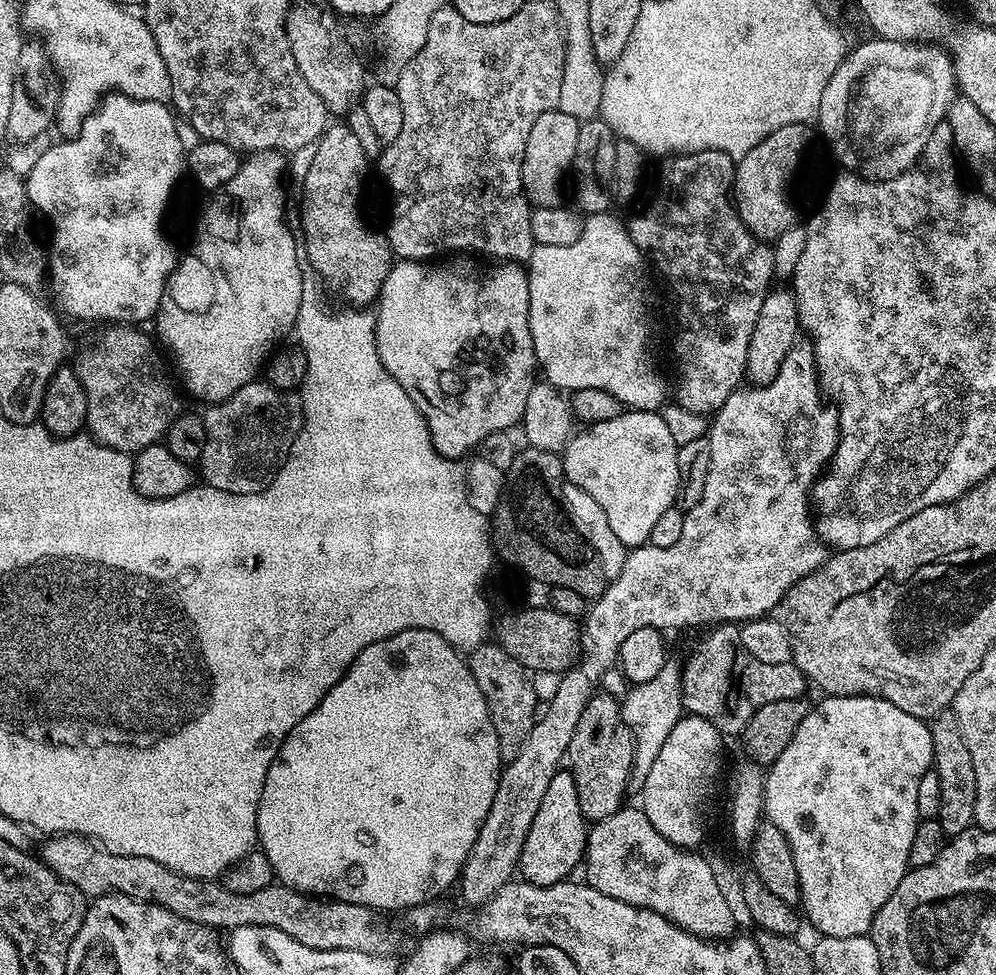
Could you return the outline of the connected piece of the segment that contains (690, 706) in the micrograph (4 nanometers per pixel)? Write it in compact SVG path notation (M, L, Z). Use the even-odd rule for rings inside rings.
M724 622L712 630L705 640L697 642L696 649L688 656L688 661L683 661L680 685L684 690L685 709L693 716L704 716L725 737L739 737L750 722L750 718L754 718L754 714L758 714L758 710L762 710L766 702L782 702L782 698L801 698L805 695L804 691L809 691L808 680L802 674L802 670L798 670L796 664L789 662L769 666L766 662L758 662L754 654L746 651L742 646L740 628L735 623Z

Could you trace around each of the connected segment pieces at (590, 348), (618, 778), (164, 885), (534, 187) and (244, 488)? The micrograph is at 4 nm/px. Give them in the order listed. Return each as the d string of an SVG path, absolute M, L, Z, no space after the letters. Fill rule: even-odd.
M611 211L591 213L591 215L584 220L582 234L578 234L578 239L576 239L571 246L542 246L541 244L537 244L536 247L533 248L530 258L526 262L528 289L530 290L530 314L528 315L530 318L530 338L534 338L534 354L536 355L536 363L539 371L542 373L543 379L547 381L547 383L552 384L558 389L567 390L569 393L577 392L578 390L606 390L606 394L614 394L614 398L618 398L618 402L625 409L638 412L655 412L664 407L670 396L670 388L669 385L668 388L664 385L664 380L660 377L659 370L652 365L652 356L648 353L648 292L644 289L644 264L646 268L646 257L644 253L641 252L640 247L638 247L634 242L634 238L632 238L628 233L627 223L625 223L623 219L620 221L618 217L612 215L613 213Z
M603 694L593 696L582 718L578 718L566 757L567 763L572 763L570 771L574 786L578 786L578 806L582 806L585 821L605 820L619 808L625 807L624 791L630 788L635 753L634 733L624 720L621 701Z
M52 834L38 851L39 859L54 874L58 874L66 882L70 882L76 889L83 892L85 897L95 898L107 896L110 892L119 892L122 896L135 896L137 900L145 904L157 904L182 918L186 918L195 924L203 924L205 928L213 930L231 930L238 926L274 926L274 930L282 930L290 934L290 938L304 943L306 946L314 946L314 950L358 950L371 956L391 953L396 944L396 936L391 932L392 928L387 924L383 915L377 914L373 909L361 904L351 904L331 898L309 896L302 892L296 892L293 888L286 888L279 882L274 882L262 890L254 890L254 894L234 894L223 883L216 880L199 880L198 878L186 878L151 858L132 858L122 854L107 852L95 841L87 836L73 836L71 834Z
M552 108L541 114L530 129L530 138L526 138L526 154L522 158L522 186L524 196L533 209L561 207L564 175L569 175L572 166L580 125L581 121L570 118L570 114L562 114L559 108Z
M253 382L242 386L242 390L238 390L230 398L207 405L202 415L206 426L206 446L202 446L198 461L199 475L207 487L226 490L230 494L254 494L269 488L304 425L304 407L299 391L287 392L267 382Z

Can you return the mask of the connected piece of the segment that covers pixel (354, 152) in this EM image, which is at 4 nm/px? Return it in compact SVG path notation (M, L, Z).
M347 122L329 123L328 127L324 129L320 139L315 143L316 149L314 150L314 158L310 158L307 162L306 174L302 178L302 184L304 184L304 197L300 200L300 228L304 231L304 240L302 236L302 250L308 254L308 260L311 269L320 277L321 281L329 289L332 288L341 296L341 301L347 302L352 306L368 306L373 303L379 297L382 290L382 282L386 282L386 274L390 271L394 263L394 257L392 254L392 248L388 245L388 237L383 231L380 232L371 224L370 221L364 217L364 208L360 205L360 199L364 196L364 179L368 176L368 164L370 164L370 158L366 154L366 150L362 150L362 146L358 143L358 137L355 136L354 130L350 130L350 126Z

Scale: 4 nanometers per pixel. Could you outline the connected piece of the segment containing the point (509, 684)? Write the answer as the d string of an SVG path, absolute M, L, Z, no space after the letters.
M485 642L480 647L471 649L467 662L468 669L474 674L474 682L478 682L478 690L482 690L482 698L486 698L486 706L490 710L490 718L498 734L501 761L518 758L518 750L522 750L538 719L533 677L505 648L495 642Z

